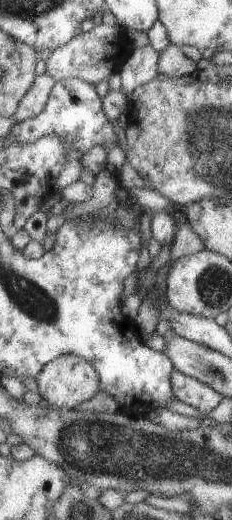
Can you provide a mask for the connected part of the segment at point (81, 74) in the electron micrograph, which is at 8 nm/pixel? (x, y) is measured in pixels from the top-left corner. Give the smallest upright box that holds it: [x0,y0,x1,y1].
[46,23,133,84]

